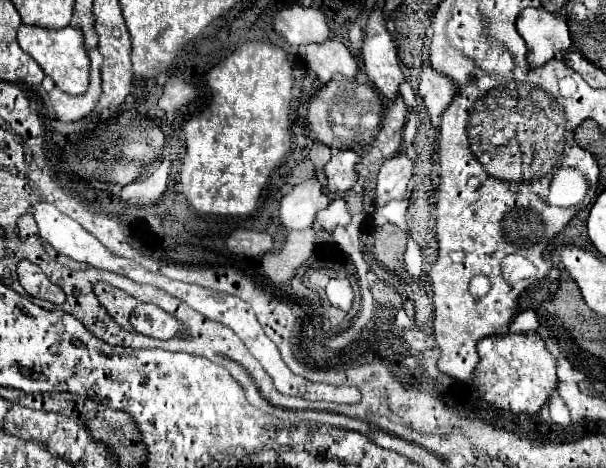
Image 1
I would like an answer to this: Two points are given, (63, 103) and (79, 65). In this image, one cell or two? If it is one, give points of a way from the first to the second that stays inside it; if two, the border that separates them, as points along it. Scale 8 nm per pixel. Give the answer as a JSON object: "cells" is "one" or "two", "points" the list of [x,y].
{"cells":"two","points":[[55,86],[73,96],[85,94],[89,89],[90,82],[91,59],[89,58],[88,49]]}

